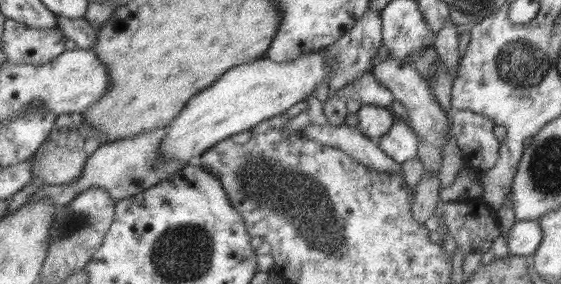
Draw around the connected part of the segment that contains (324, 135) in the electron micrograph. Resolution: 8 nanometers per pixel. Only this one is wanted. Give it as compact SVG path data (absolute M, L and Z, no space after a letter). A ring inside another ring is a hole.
M313 92L304 96L303 101L307 104L307 107L302 112L296 114L292 120L288 120L288 122L284 124L284 128L281 130L283 135L300 132L300 134L305 134L308 138L320 142L321 145L331 146L330 148L336 148L340 150L340 152L344 152L346 156L350 156L352 160L358 161L369 169L378 172L386 171L401 174L401 165L386 156L386 154L380 150L378 143L363 135L357 127L346 126L343 122L338 126L332 126L328 122L326 115L322 112L322 103L316 99Z

